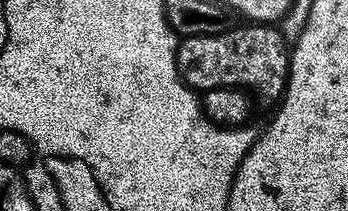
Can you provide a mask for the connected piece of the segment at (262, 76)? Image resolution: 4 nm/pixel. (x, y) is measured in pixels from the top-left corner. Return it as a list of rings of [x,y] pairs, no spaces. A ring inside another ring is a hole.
[[[245,22],[242,25],[242,28],[231,26],[219,34],[184,37],[177,46],[177,69],[194,90],[243,88],[255,97],[258,105],[276,105],[289,81],[291,44],[285,40],[280,27],[272,23]]]

